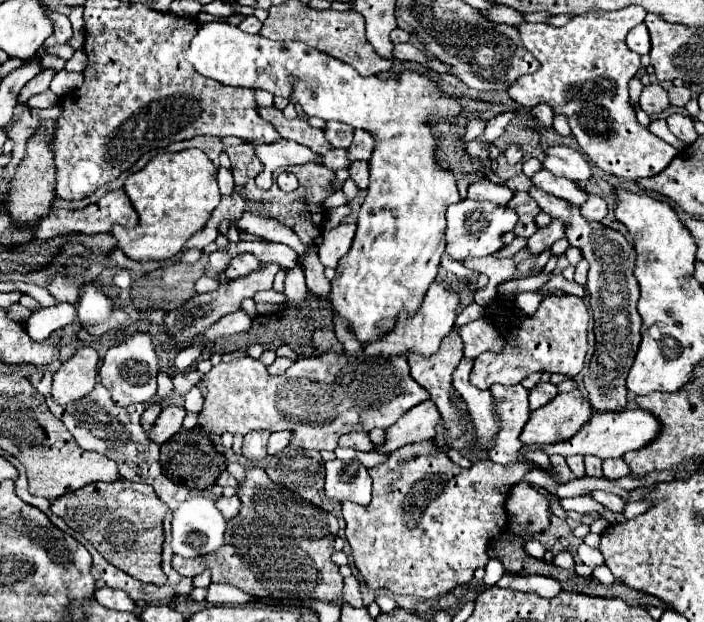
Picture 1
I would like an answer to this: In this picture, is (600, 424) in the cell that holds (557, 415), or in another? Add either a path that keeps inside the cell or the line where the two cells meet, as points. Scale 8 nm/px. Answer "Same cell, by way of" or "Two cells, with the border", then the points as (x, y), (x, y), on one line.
Two cells, with the border (523, 445), (537, 444), (547, 446), (568, 441), (586, 426), (594, 414)

